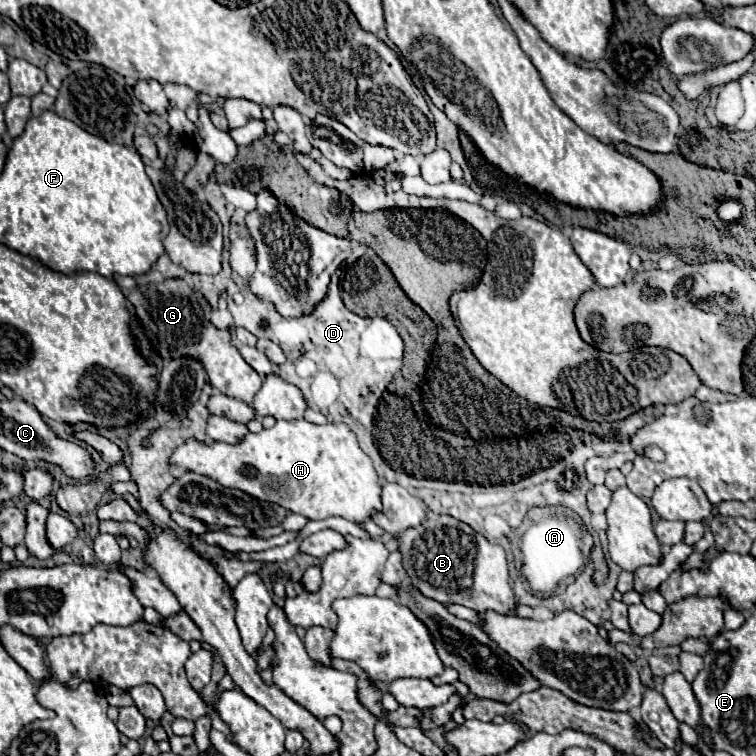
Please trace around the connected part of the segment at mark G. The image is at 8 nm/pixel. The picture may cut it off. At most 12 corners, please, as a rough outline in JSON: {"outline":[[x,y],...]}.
{"outline":[[180,278],[126,298],[162,358],[196,356],[208,380],[252,404],[262,376]]}

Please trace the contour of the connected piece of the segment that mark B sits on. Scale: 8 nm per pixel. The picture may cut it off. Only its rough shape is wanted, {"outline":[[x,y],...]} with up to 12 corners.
{"outline":[[438,516],[398,538],[412,586],[510,614],[502,546]]}

